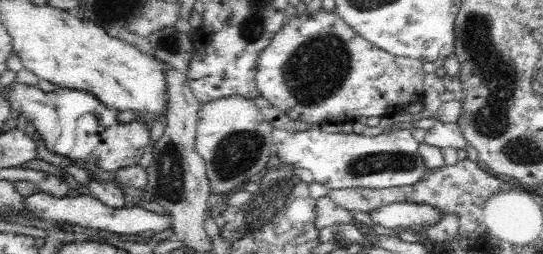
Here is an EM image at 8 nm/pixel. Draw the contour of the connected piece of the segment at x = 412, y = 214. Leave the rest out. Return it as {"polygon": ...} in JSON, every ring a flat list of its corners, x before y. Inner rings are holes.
{"polygon":[[392,204,369,213,373,224,392,230,409,230,411,225,430,228,439,224,443,216,437,208,423,204]]}

